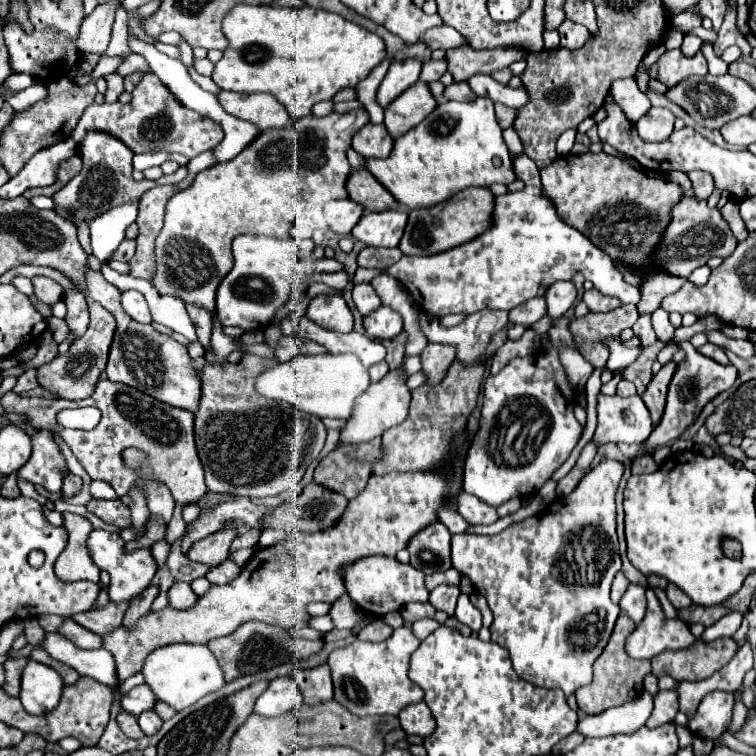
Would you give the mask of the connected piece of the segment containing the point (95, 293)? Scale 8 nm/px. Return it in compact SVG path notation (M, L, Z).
M88 270L86 286L90 296L116 318L116 332L108 354L106 376L112 382L124 382L132 388L148 392L152 398L164 404L196 414L202 396L202 380L196 368L192 366L192 358L188 356L186 346L176 342L172 336L154 330L150 324L134 322L120 306L120 290L110 282L106 282L100 272Z

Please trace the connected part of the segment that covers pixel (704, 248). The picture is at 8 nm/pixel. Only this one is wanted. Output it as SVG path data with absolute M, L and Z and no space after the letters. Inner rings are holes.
M684 196L682 202L672 210L672 224L668 224L664 244L660 244L660 260L664 260L666 272L688 278L692 270L704 266L712 256L730 256L736 244L738 240L734 238L728 222L718 208L708 208L706 200Z

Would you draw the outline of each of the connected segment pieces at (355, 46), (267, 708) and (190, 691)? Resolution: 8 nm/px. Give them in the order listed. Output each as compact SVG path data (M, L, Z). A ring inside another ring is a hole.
M238 4L228 12L222 22L222 32L228 40L228 48L220 62L214 64L212 80L222 90L232 90L240 94L254 94L254 92L268 92L284 104L292 116L292 120L300 120L312 112L316 102L332 100L332 96L346 88L356 86L362 82L374 66L378 66L386 58L386 48L380 36L360 28L340 14L302 6L302 8L274 8L274 6L252 6L252 4Z
M276 678L256 700L254 712L258 716L272 718L292 712L298 704L302 704L302 696L300 688L296 688L296 682L292 678Z
M204 644L162 646L148 656L142 674L146 676L146 684L158 696L158 700L170 704L174 710L184 710L194 702L198 702L200 698L204 698L206 694L216 692L226 684L222 668L218 666L216 658Z

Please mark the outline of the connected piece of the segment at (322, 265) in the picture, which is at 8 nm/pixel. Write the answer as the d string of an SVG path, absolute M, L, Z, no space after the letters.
M324 258L324 260L316 260L316 270L318 272L338 272L338 270L344 270L344 264L340 264L338 260L334 258Z

